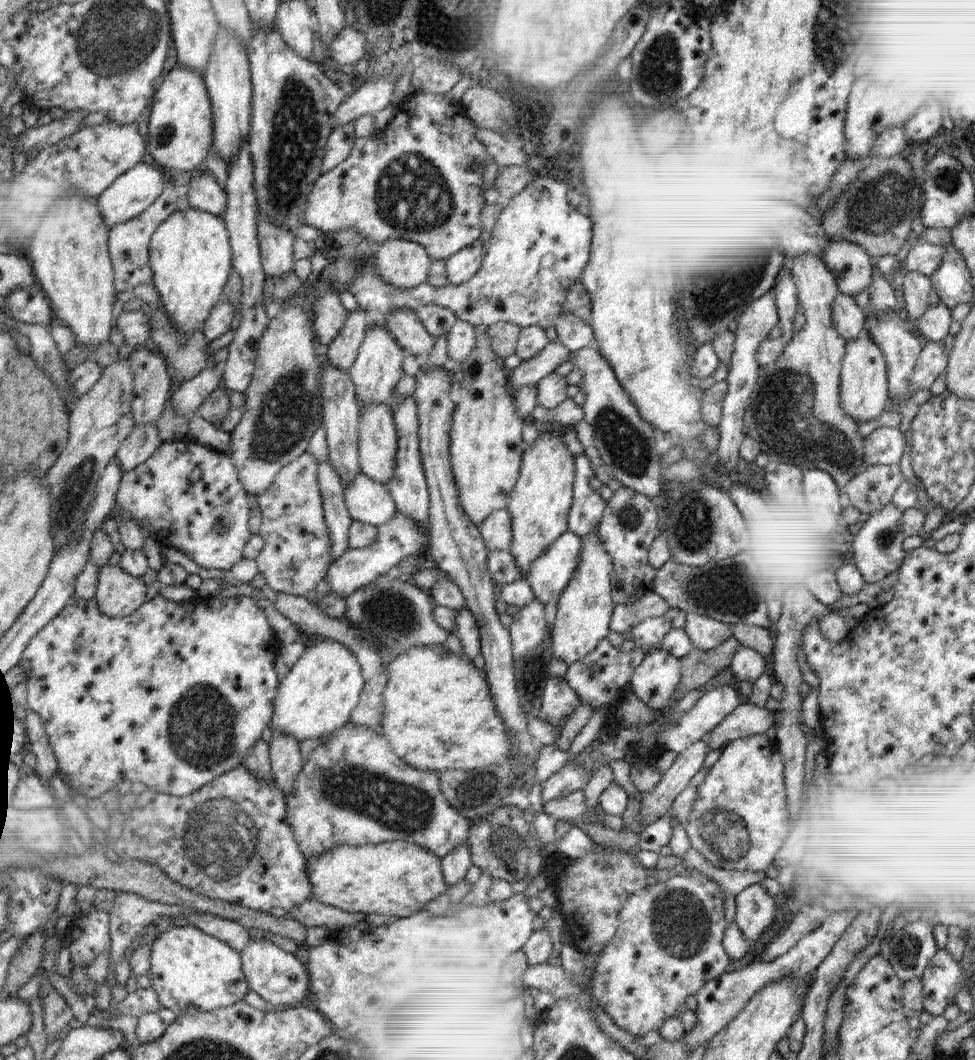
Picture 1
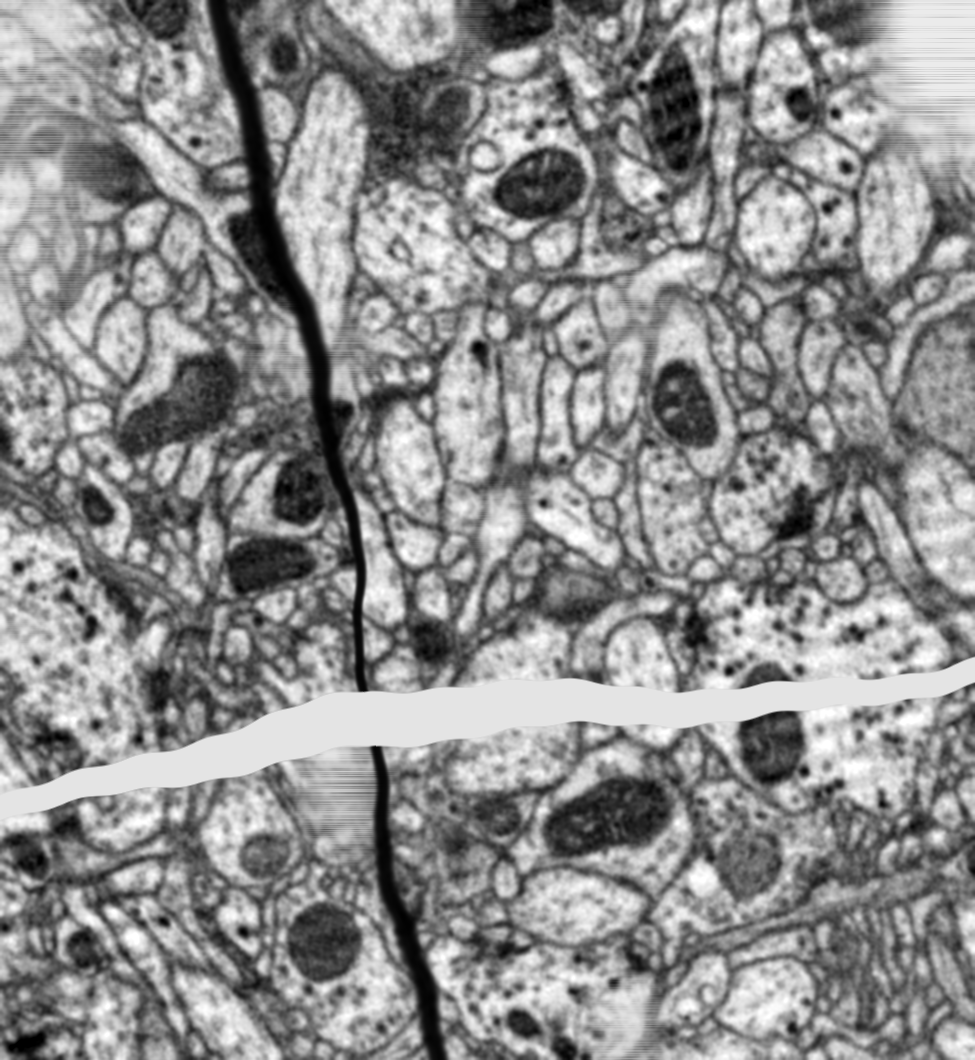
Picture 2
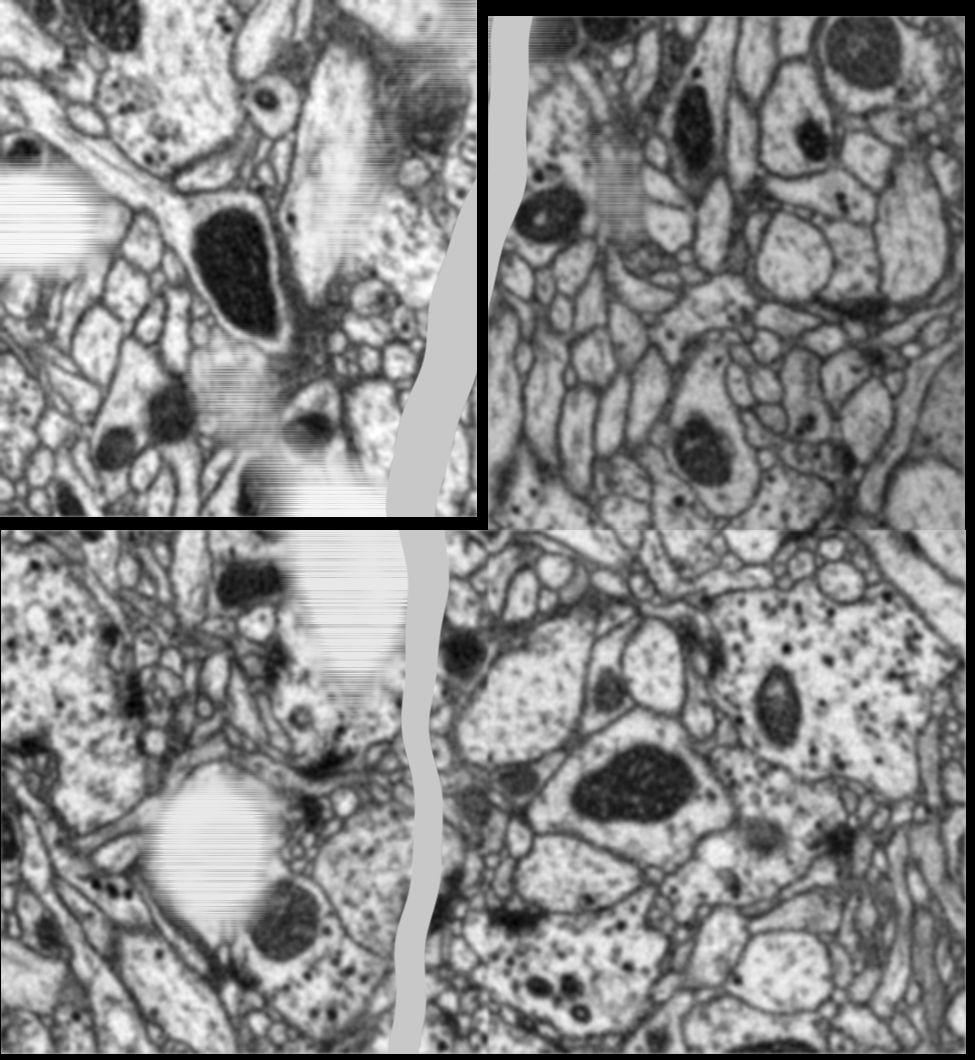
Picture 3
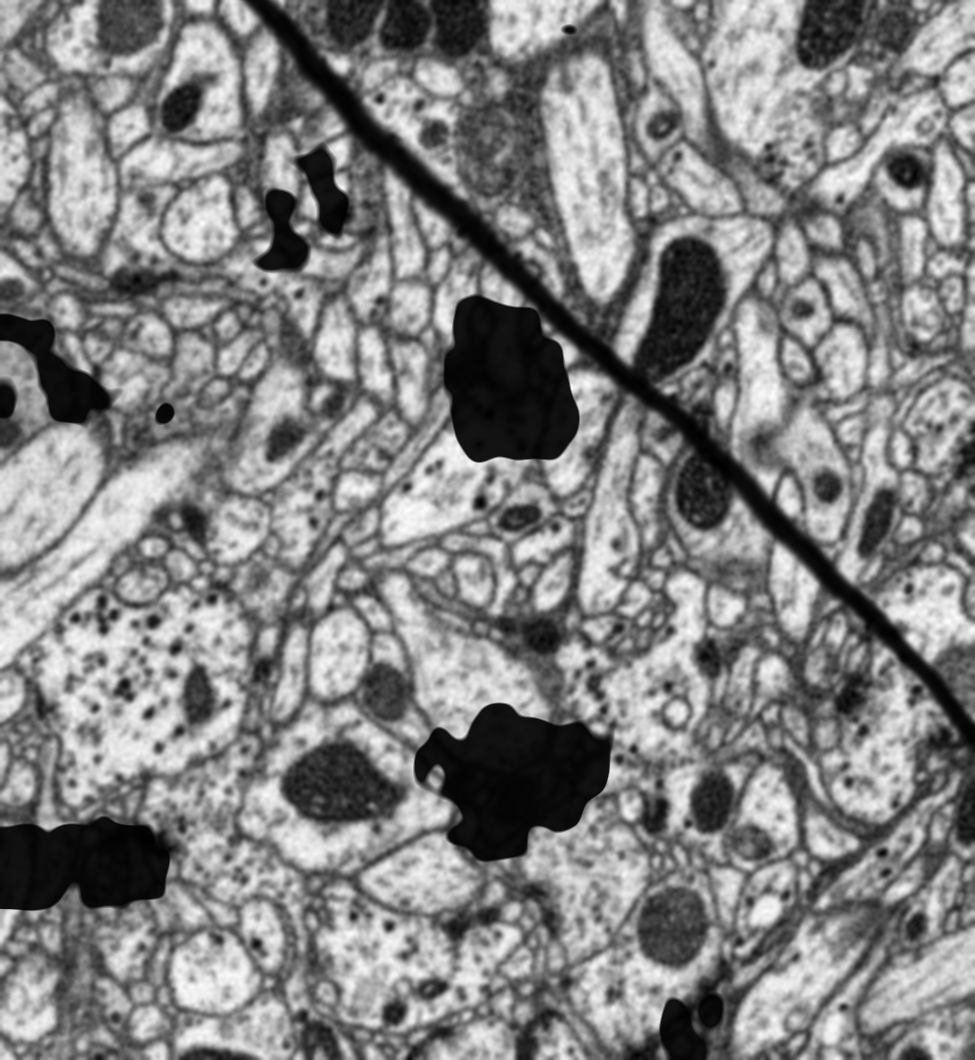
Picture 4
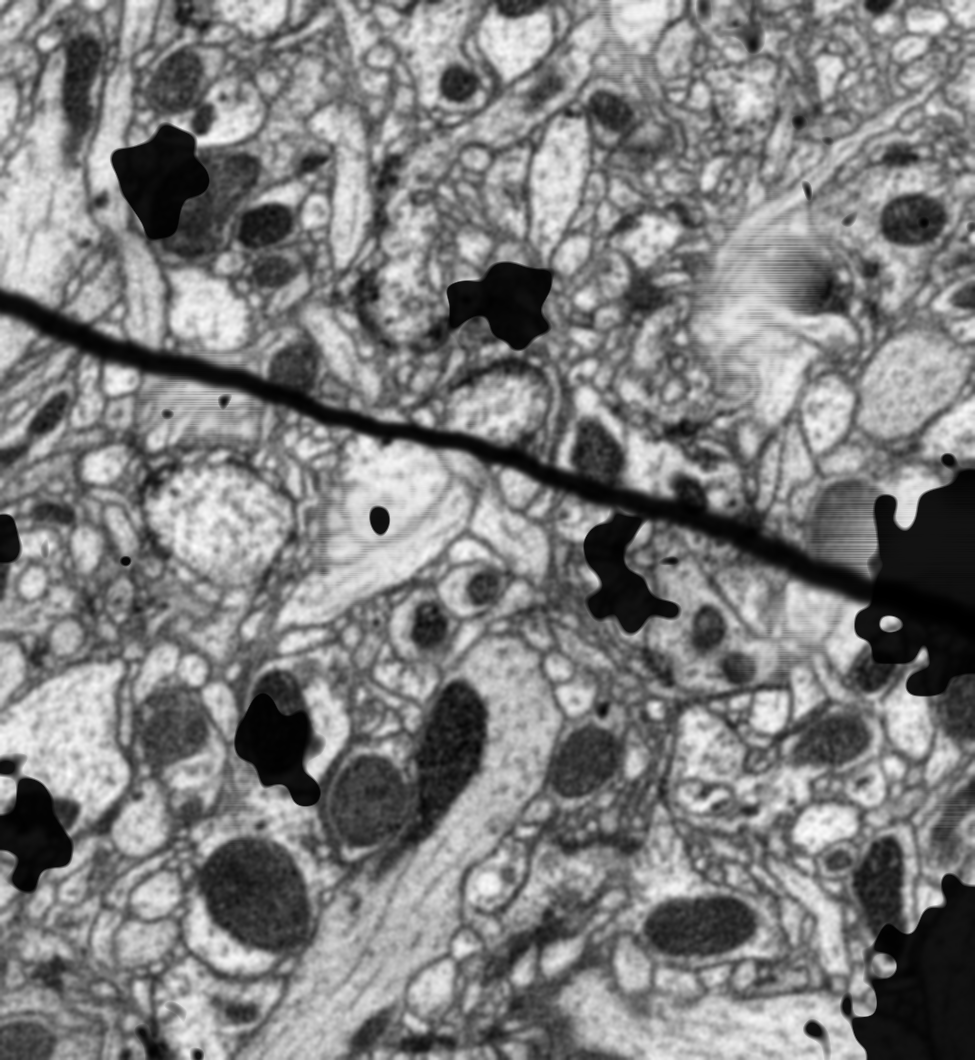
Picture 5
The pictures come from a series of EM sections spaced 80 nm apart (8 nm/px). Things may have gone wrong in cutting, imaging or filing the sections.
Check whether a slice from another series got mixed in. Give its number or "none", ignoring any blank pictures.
5

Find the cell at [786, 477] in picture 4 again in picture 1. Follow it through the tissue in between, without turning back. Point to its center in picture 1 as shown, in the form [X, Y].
[823, 500]

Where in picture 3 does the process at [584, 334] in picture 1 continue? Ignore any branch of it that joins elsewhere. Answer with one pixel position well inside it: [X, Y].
[369, 297]

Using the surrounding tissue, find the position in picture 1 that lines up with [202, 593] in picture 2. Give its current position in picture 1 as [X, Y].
[781, 621]

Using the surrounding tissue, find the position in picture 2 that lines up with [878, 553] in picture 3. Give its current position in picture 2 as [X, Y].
[872, 549]

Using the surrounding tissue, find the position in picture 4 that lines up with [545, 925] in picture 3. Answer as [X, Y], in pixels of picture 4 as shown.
[433, 927]

